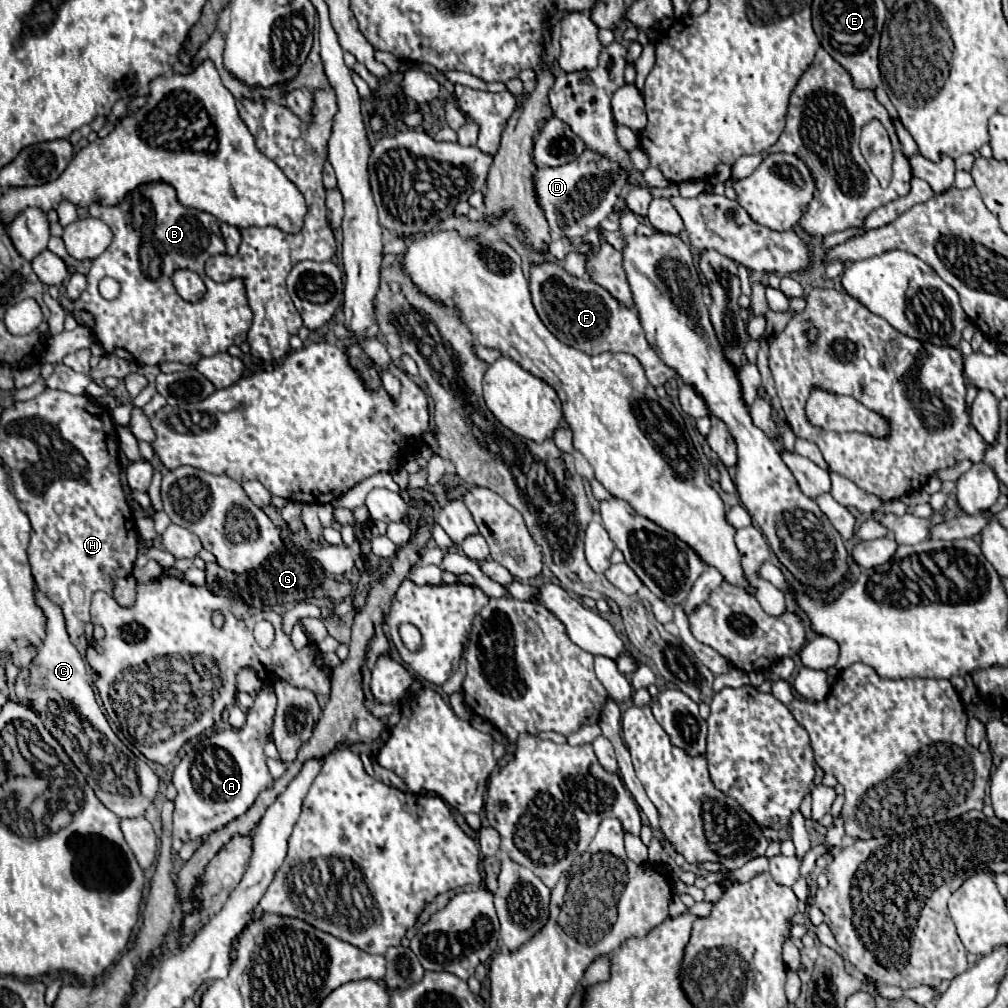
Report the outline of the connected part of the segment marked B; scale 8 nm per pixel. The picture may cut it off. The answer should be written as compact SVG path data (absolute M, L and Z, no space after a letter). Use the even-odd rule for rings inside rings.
M167 183L143 185L143 187L135 189L133 193L129 193L129 195L125 197L125 201L123 201L121 205L115 205L115 207L91 205L91 207L89 207L89 213L91 213L93 217L99 217L101 221L105 221L105 223L111 227L111 231L113 231L113 243L93 261L93 267L91 267L91 271L89 271L89 275L87 275L89 287L79 295L79 299L75 299L75 301L61 299L59 303L61 303L61 307L63 307L67 313L73 313L73 311L87 311L87 313L93 315L93 319L95 319L95 325L93 325L95 341L103 347L103 351L105 351L107 355L119 355L119 357L123 357L123 359L127 359L127 361L133 361L133 363L137 363L137 365L159 365L159 363L163 363L163 361L197 363L201 357L209 357L209 355L215 355L215 353L223 353L223 351L227 351L227 347L229 347L231 343L233 343L233 345L241 345L241 343L247 339L247 331L249 331L249 327L251 327L251 323L253 323L253 313L251 313L251 307L249 307L249 303L247 303L243 279L231 279L231 281L225 281L225 283L217 283L217 281L213 281L213 279L209 279L209 277L205 275L205 261L207 261L209 257L213 257L213 255L225 255L225 253L227 253L227 251L225 251L223 237L221 237L221 231L219 231L219 221L217 221L213 215L209 215L209 213L205 213L205 211L197 211L197 209L191 209L191 207L181 205L181 203L177 201L175 189L173 189L171 185L167 185ZM177 269L189 269L189 271L197 273L197 275L203 279L207 291L205 291L205 295L203 295L201 301L189 303L189 301L183 301L183 299L179 297L179 293L177 293L175 287L173 287L173 279L171 279ZM103 277L113 277L113 279L117 279L117 281L121 283L121 293L119 293L113 301L107 301L107 299L103 299L103 297L99 295L97 285L99 285L99 281L101 281Z

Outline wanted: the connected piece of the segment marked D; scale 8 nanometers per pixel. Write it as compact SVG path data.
M585 149L577 161L571 161L561 167L537 167L533 173L537 183L537 201L545 213L549 229L559 237L583 237L589 229L597 227L609 213L613 213L613 205L617 195L627 189L629 181L623 169Z

